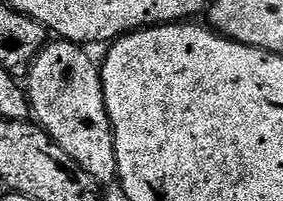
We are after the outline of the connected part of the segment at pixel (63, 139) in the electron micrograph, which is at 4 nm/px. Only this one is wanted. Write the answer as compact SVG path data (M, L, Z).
M54 39L38 52L37 57L30 62L28 74L30 78L24 81L26 96L30 99L30 112L33 120L42 126L46 134L55 141L92 179L100 183L113 182L118 176L116 163L116 147L114 146L114 129L108 119L108 111L104 103L102 90L102 75L96 61L89 57L87 50L73 41Z

